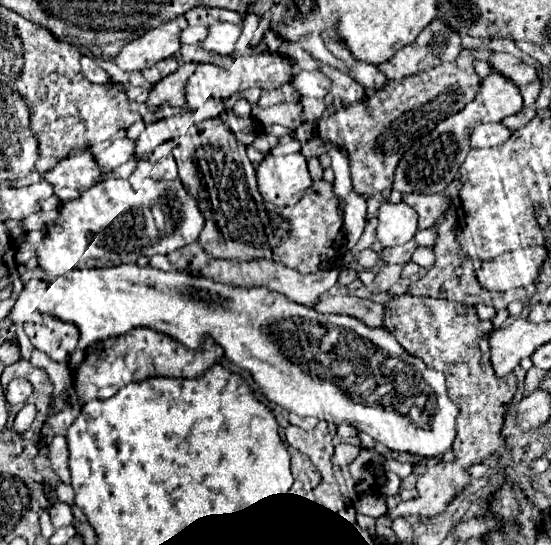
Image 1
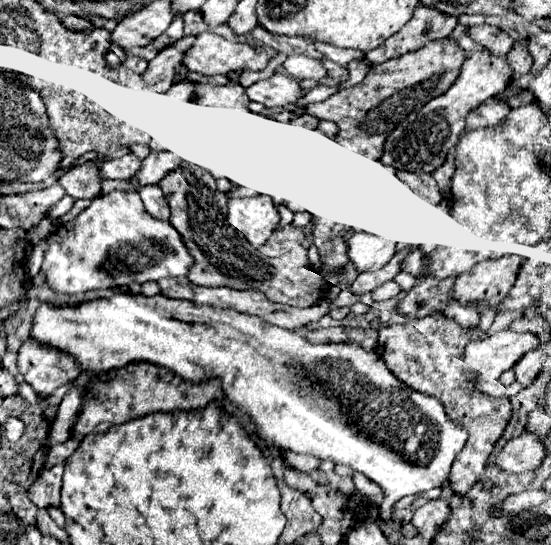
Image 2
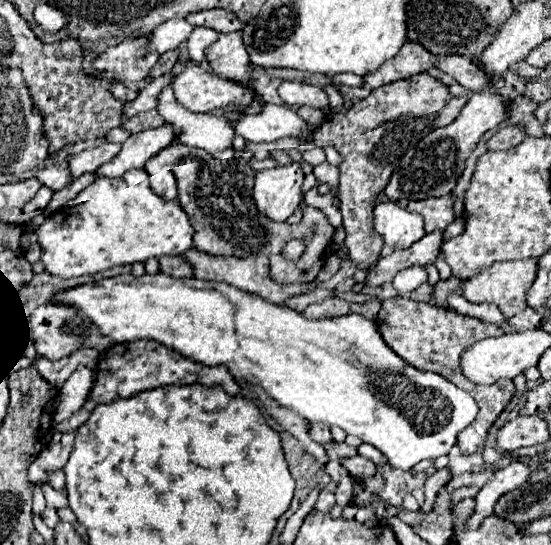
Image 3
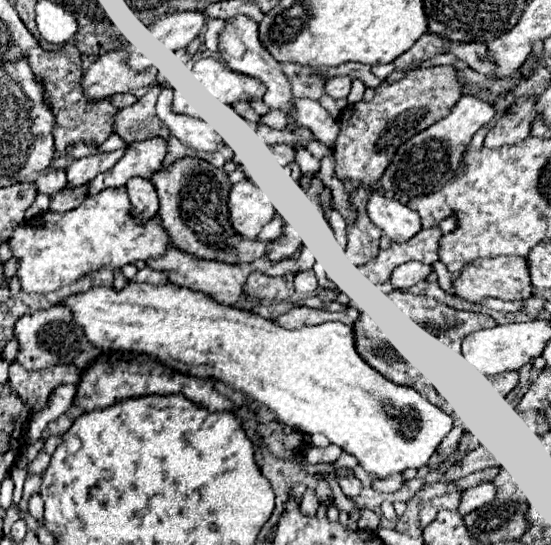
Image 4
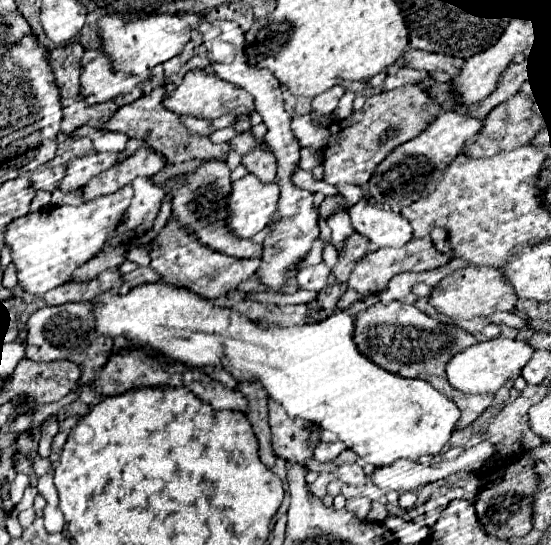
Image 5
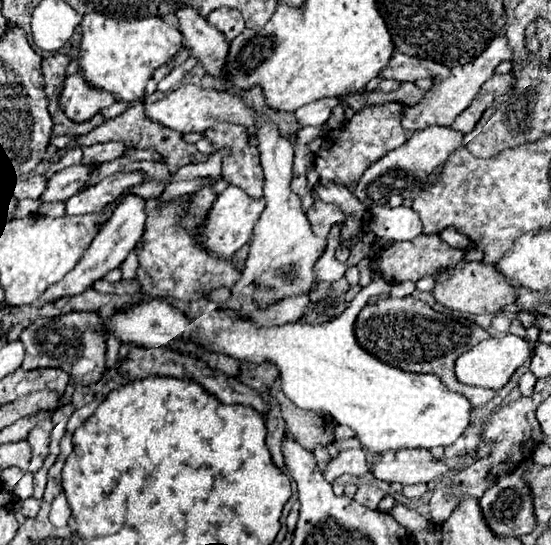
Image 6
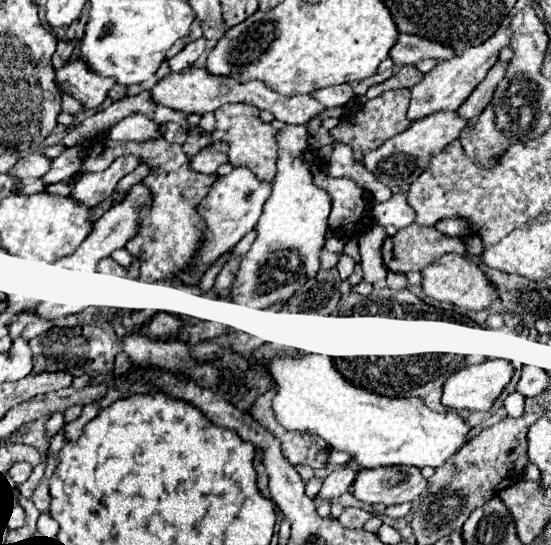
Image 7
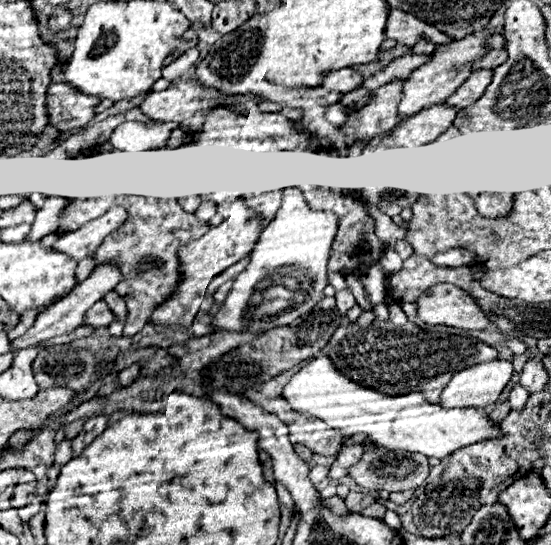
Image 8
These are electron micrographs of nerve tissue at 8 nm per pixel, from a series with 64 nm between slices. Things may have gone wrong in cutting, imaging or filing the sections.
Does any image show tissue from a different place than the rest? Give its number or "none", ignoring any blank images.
none

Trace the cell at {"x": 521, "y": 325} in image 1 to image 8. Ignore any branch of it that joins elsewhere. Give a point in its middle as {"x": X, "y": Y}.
{"x": 480, "y": 386}

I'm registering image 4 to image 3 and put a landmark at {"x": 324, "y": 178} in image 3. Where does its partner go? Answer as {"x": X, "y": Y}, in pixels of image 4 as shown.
{"x": 324, "y": 170}

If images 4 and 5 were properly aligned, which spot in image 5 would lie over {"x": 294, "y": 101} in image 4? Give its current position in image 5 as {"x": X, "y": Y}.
{"x": 284, "y": 110}

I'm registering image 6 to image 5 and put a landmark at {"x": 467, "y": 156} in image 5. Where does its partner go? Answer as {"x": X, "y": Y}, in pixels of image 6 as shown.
{"x": 476, "y": 148}

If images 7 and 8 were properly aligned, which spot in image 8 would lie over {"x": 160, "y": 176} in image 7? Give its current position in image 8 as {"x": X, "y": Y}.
{"x": 155, "y": 223}

